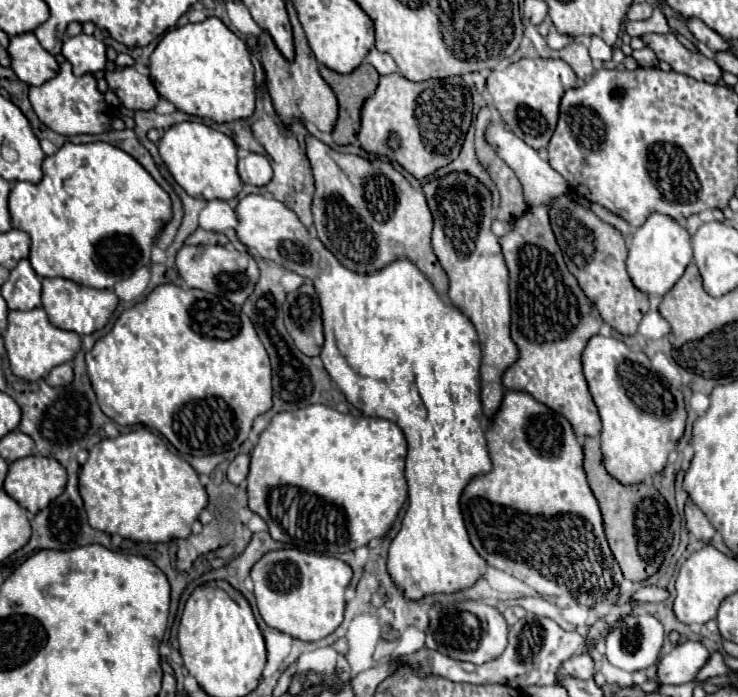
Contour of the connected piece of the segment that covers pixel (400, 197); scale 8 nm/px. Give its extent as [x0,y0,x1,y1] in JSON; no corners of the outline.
[306,136,448,294]

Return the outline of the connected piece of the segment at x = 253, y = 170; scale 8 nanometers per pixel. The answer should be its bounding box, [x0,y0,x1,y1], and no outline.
[238,154,272,186]

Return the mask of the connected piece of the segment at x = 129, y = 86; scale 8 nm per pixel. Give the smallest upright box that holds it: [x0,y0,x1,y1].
[106,66,160,110]

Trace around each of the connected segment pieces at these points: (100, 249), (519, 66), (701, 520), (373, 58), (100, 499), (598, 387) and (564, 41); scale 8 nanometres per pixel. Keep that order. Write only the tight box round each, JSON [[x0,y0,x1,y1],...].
[[8,140,172,288],[486,58,574,150],[684,500,714,542],[366,48,398,74],[80,427,208,543],[582,336,686,484],[548,28,574,50]]

